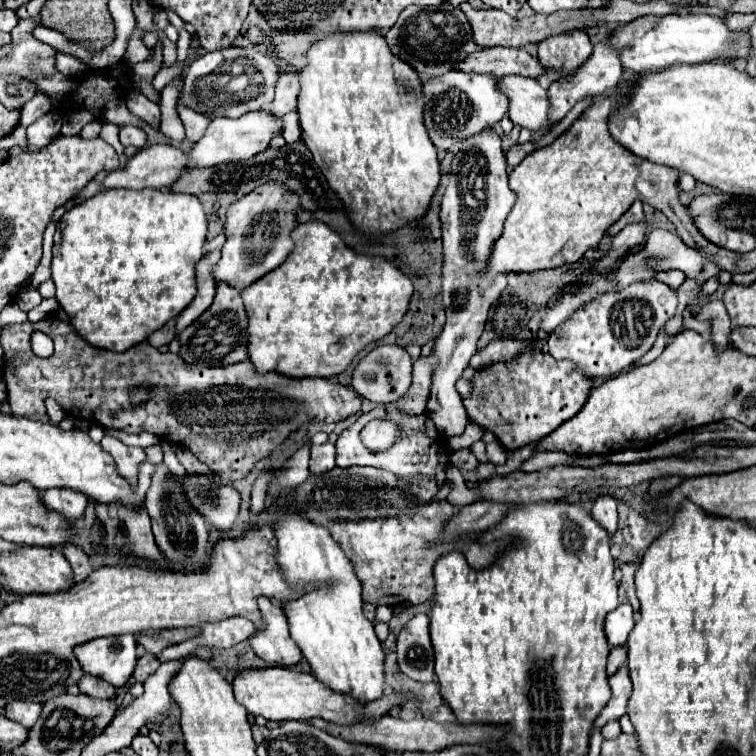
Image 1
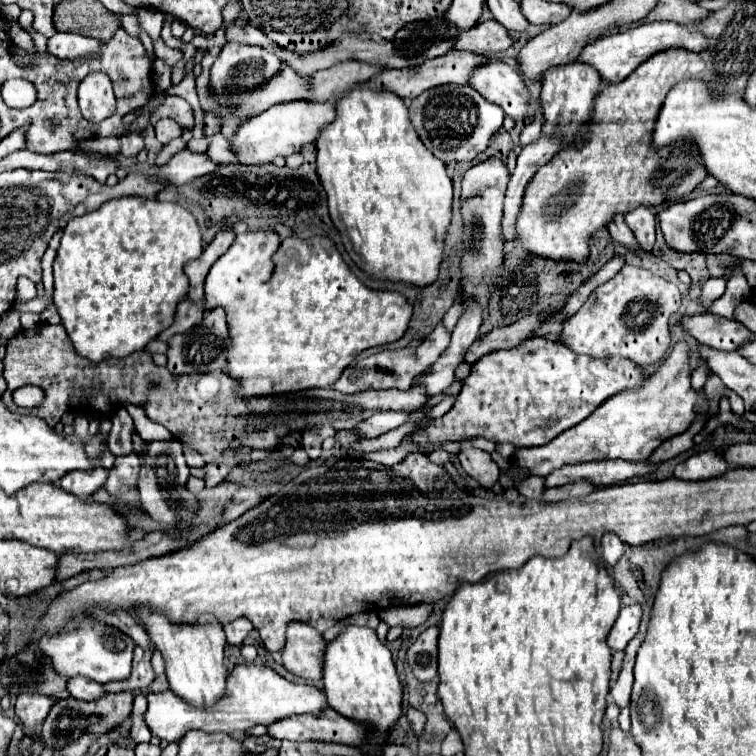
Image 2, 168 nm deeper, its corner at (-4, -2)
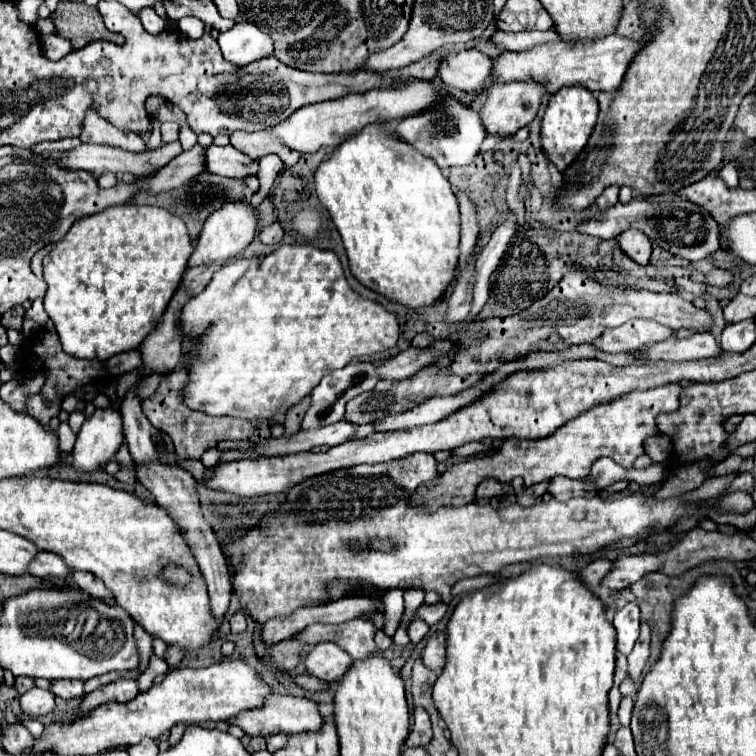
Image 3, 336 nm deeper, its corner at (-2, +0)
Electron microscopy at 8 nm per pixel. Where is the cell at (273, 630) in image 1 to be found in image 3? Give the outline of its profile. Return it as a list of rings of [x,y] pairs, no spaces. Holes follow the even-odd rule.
[[[334,642],[314,644],[312,650],[304,654],[306,672],[324,682],[338,680],[350,666],[350,662],[352,662],[350,654],[338,648]]]

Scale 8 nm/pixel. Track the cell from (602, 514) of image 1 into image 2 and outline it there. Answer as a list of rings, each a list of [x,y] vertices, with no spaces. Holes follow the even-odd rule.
[[[606,534],[606,536],[602,538],[602,542],[600,542],[600,548],[602,548],[602,558],[604,558],[604,562],[610,564],[610,566],[614,566],[614,564],[620,560],[622,552],[624,552],[624,544],[622,544],[620,538],[616,538],[614,534]]]

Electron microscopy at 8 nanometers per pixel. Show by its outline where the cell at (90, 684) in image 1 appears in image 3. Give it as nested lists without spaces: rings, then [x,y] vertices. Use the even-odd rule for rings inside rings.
[[[56,680],[52,682],[52,692],[60,698],[82,698],[84,682],[82,680]]]

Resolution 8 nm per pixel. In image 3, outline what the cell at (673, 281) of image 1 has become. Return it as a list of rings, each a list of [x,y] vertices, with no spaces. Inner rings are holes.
[[[715,268],[709,273],[703,274],[698,271],[693,271],[690,276],[694,282],[709,283],[717,287],[728,287],[733,283],[733,275],[728,270]]]

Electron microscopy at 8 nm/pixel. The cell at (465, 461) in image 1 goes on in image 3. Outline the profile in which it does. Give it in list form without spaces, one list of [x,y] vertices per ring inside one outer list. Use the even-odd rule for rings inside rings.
[[[484,480],[482,486],[478,486],[476,490],[476,498],[502,498],[504,496],[504,490],[502,490],[502,484],[496,482],[496,480]]]

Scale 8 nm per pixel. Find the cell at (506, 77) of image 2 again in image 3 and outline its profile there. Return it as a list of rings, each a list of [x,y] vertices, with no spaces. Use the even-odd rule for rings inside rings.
[[[476,48],[462,50],[456,54],[448,54],[442,60],[438,72],[448,88],[480,94],[490,82],[492,58]]]

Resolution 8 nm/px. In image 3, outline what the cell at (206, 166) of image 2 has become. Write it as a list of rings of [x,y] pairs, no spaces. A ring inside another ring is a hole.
[[[214,144],[206,146],[204,164],[208,172],[230,178],[244,178],[248,174],[256,174],[258,170],[258,164],[240,150],[236,150],[234,146],[214,146]]]

